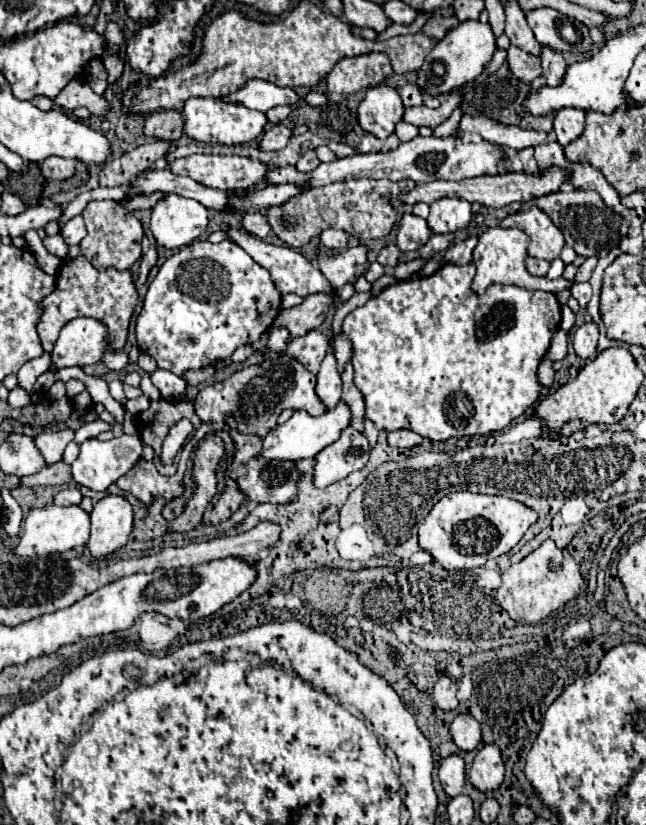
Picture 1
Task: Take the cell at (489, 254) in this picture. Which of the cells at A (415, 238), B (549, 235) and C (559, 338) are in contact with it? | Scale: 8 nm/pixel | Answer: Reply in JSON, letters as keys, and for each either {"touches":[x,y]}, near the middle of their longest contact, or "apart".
{"A":"apart","B":{"touches":[518,228]},"C":"apart"}

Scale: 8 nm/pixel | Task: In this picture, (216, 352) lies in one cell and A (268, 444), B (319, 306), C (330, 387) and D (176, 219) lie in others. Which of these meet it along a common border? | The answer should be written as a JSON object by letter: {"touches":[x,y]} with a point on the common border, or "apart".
{"A":"apart","B":{"touches":[275,316]},"C":"apart","D":{"touches":[187,244]}}

